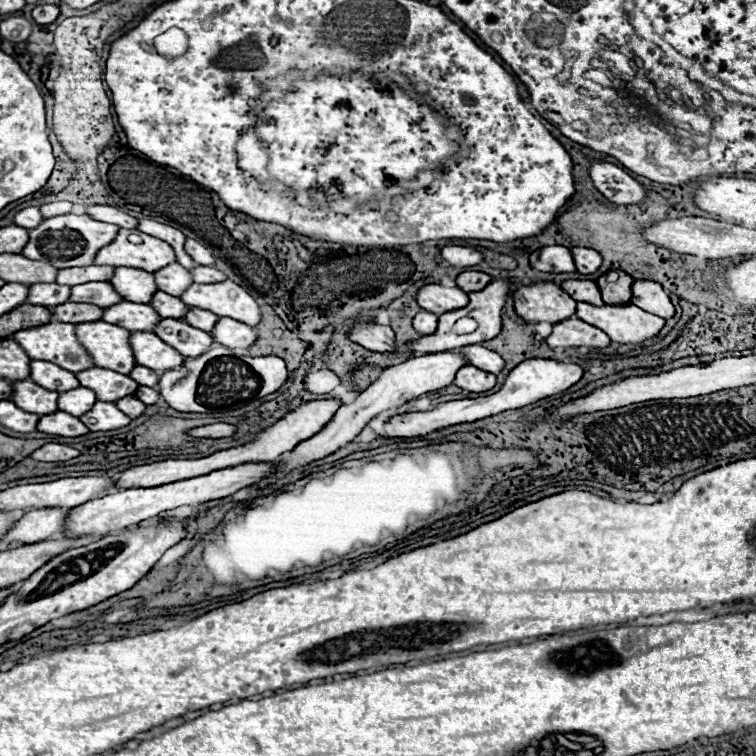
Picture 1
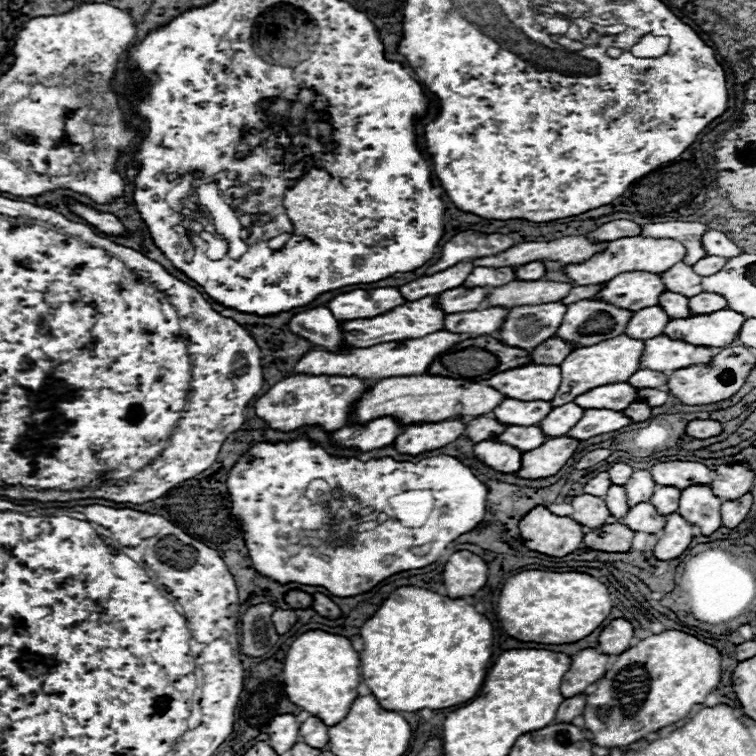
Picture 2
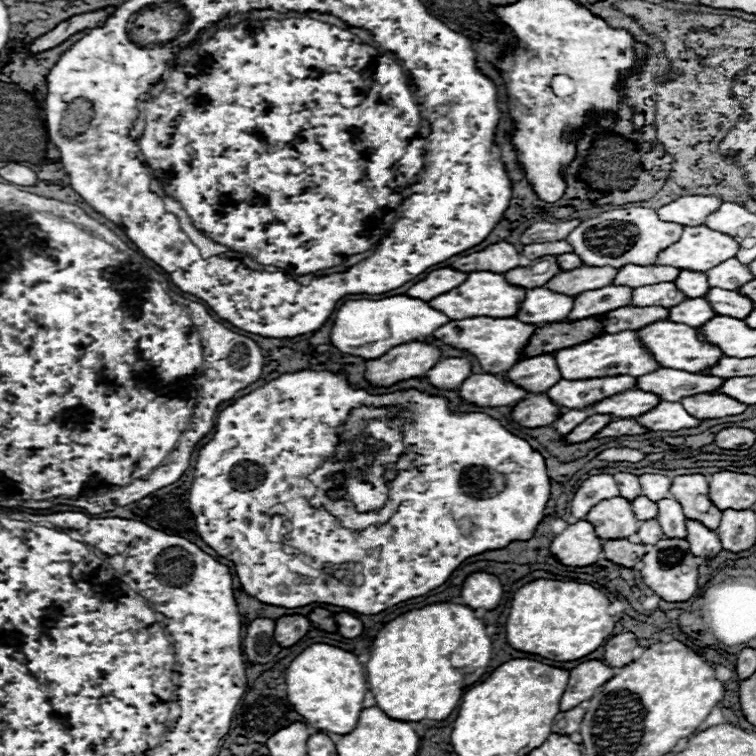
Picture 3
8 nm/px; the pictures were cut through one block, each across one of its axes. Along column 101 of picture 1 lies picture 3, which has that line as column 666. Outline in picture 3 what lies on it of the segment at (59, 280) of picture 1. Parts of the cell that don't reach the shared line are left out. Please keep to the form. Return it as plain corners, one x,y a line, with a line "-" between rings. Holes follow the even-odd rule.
628,264
628,266
620,268
620,272
614,280
616,280
616,284
632,284
636,288
636,284
656,284
656,280
676,280
678,274
680,274
680,270
672,268
672,266

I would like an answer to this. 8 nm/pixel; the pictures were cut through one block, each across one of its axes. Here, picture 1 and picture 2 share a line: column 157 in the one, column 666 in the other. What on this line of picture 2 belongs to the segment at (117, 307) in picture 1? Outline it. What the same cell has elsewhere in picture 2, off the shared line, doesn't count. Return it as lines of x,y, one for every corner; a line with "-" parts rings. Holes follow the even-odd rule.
650,306
634,312
632,320
626,326
628,336
640,336
640,340
648,340
652,336
660,336
670,316
660,306

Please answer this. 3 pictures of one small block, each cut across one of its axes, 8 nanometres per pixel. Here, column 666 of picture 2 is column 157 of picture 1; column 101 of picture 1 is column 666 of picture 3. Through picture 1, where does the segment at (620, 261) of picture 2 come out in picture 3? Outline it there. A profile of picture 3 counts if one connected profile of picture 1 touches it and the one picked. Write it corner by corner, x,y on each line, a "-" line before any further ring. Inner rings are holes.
686,226
684,236
660,252
656,264
672,264
680,270
706,272
708,268
734,258
738,250
740,244
728,234
708,226

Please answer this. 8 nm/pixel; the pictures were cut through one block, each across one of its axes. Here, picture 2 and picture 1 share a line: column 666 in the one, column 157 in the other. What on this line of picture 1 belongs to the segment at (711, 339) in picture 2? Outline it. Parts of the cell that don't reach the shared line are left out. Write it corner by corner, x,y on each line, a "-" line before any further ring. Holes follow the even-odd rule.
176,318
160,320
152,332
160,340
166,340
166,344
170,344
172,348
178,348
178,352
182,352
182,356
186,356
186,358
200,356
214,342
208,332
192,328
190,324
176,320

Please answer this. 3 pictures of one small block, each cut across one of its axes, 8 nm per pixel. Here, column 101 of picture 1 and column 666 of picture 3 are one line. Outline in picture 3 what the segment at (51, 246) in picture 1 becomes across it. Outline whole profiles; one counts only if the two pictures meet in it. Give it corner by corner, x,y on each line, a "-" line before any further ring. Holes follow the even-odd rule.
622,208
608,210
596,218
584,220
566,240
572,244
574,252
584,258
586,266
616,266
620,264
654,264
658,254
680,240
684,232
682,224
662,222
658,212
652,208

